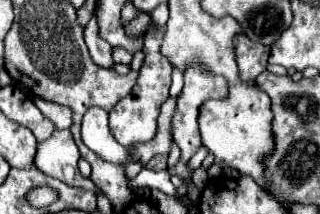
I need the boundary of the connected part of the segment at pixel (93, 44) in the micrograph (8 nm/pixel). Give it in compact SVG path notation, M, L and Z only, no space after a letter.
M96 16L86 24L86 32L84 32L88 50L92 56L92 60L102 66L102 68L114 68L114 58L112 58L112 46L108 46L100 36L98 36L98 24L96 24Z

